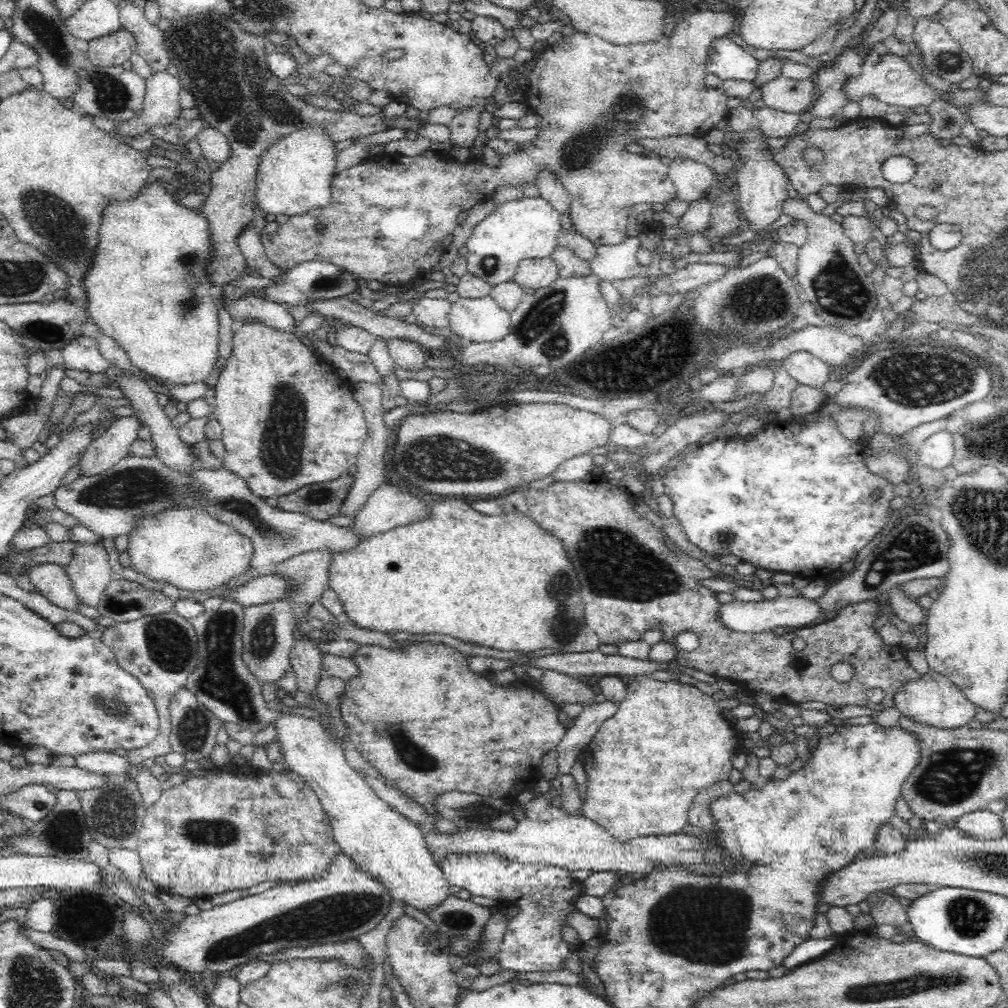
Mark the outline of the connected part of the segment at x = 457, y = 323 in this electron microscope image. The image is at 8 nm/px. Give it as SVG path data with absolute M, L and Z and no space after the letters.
M488 295L451 304L449 328L466 342L493 343L508 336L511 318Z

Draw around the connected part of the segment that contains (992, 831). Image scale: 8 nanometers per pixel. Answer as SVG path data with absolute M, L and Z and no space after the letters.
M990 810L976 811L956 820L953 825L960 827L972 838L993 841L1006 836L1005 826L1000 814Z

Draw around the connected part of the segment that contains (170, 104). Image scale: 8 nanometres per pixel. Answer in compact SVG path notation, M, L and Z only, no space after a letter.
M166 70L162 71L152 71L151 76L145 80L145 96L143 99L144 112L140 118L131 120L132 123L120 123L118 128L114 131L121 133L123 135L136 135L138 133L144 132L144 126L148 124L166 124L166 122L172 122L172 120L177 118L177 113L179 112L179 95L183 92L183 84L177 76L172 76Z

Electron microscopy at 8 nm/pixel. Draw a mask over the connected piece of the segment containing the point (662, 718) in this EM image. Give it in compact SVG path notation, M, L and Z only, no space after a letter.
M647 679L634 680L627 684L626 696L622 702L618 703L618 709L612 716L603 720L600 728L592 737L590 744L585 749L582 758L583 769L586 771L586 794L580 808L584 816L590 817L598 824L601 824L610 834L620 841L626 841L635 836L662 836L679 834L687 824L686 808L690 798L694 796L694 788L702 788L711 784L711 781L718 781L720 777L728 777L732 766L732 756L735 753L744 752L740 731L725 720L723 713L719 710L712 697L697 686L690 685L678 680Z

